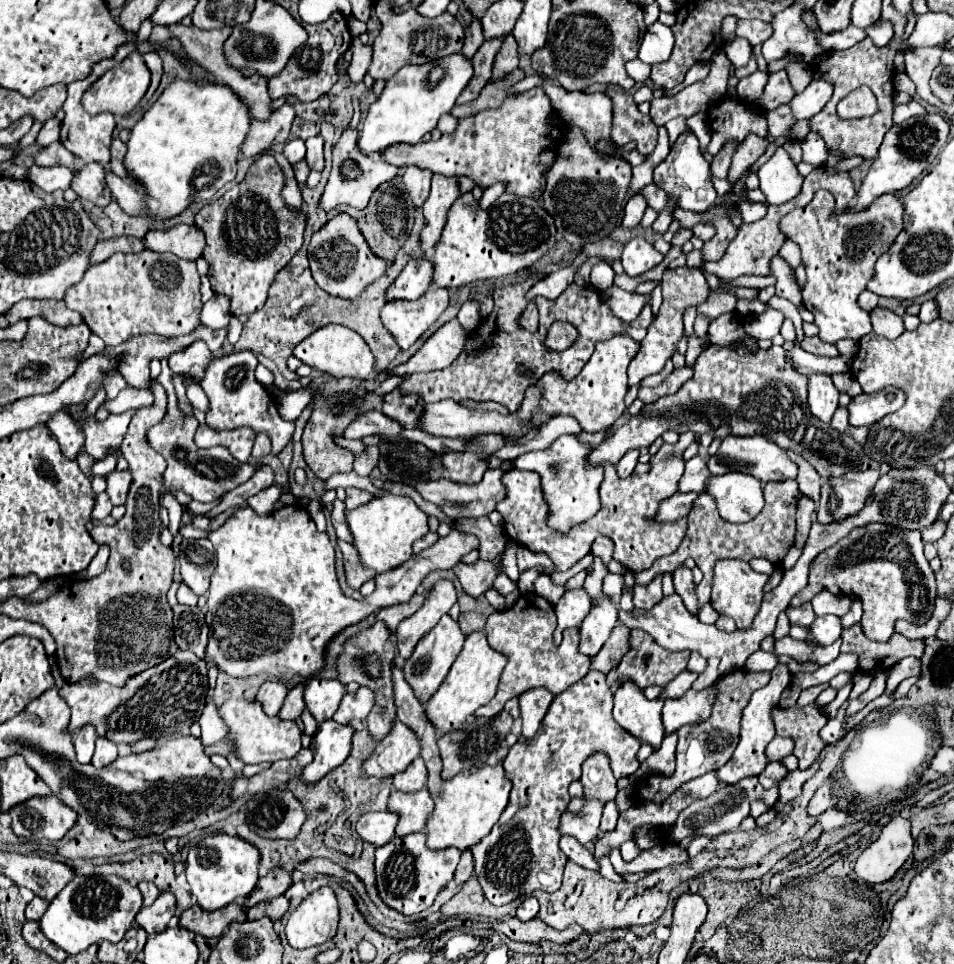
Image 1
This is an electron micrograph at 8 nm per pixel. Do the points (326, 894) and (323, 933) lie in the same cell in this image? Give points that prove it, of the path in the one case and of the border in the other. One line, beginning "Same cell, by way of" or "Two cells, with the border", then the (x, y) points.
Same cell, by way of (322, 914)

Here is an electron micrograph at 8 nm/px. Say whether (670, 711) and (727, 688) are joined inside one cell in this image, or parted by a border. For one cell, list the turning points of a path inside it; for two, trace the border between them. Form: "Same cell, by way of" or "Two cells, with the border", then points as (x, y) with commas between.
Two cells, with the border (676, 733), (680, 728), (683, 728), (684, 726), (697, 726), (698, 724), (705, 722), (711, 716), (712, 708), (717, 696), (716, 684)

